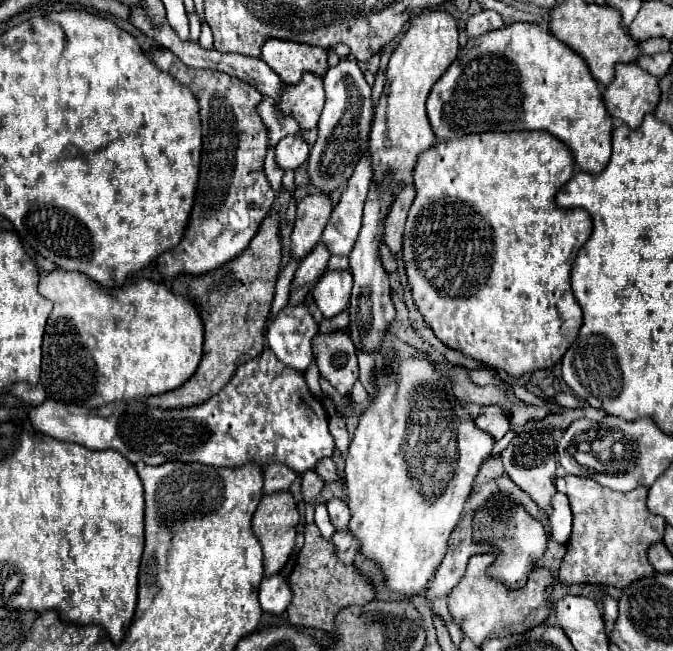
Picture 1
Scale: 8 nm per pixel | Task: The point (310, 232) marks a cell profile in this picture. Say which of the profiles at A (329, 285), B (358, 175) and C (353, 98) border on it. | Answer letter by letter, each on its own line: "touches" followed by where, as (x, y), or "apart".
A: apart
B: touches (327, 222)
C: touches (321, 192)

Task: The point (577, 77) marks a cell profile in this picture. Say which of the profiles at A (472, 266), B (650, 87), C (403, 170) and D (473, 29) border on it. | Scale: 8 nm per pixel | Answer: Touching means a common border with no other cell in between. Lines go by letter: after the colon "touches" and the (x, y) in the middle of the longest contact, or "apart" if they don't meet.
A: touches (520, 130)
B: touches (606, 107)
C: touches (429, 93)
D: touches (486, 31)

